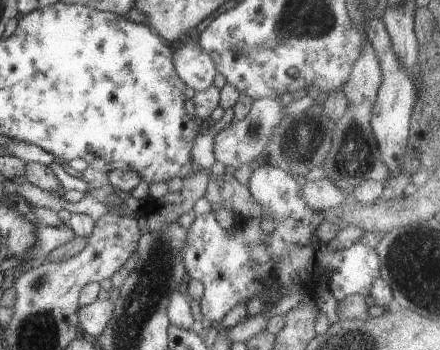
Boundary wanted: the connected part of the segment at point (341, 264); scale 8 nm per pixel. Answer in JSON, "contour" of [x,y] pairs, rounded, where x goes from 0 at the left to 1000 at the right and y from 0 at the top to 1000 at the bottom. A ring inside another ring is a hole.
{"contour":[[[605,466],[582,471],[561,531],[575,571],[591,583],[598,600],[589,617],[545,626],[523,654],[509,654],[493,634],[486,603],[477,603],[445,617],[436,643],[425,649],[414,734],[420,780],[427,780],[436,797],[450,800],[466,826],[452,854],[461,906],[480,920],[500,920],[523,883],[550,866],[559,869],[568,849],[589,849],[595,857],[602,840],[616,834],[639,854],[673,831],[675,814],[691,823],[693,843],[707,846],[718,837],[730,811],[741,811],[764,866],[791,843],[809,843],[809,837],[836,843],[850,800],[866,786],[861,729],[852,709],[832,700],[827,689],[814,689],[793,709],[757,714],[745,697],[723,691],[716,680],[718,651],[739,631],[739,614],[693,577],[673,506],[643,483]],[[600,626],[620,629],[625,637],[625,651],[607,674],[591,649],[591,634]]]}

